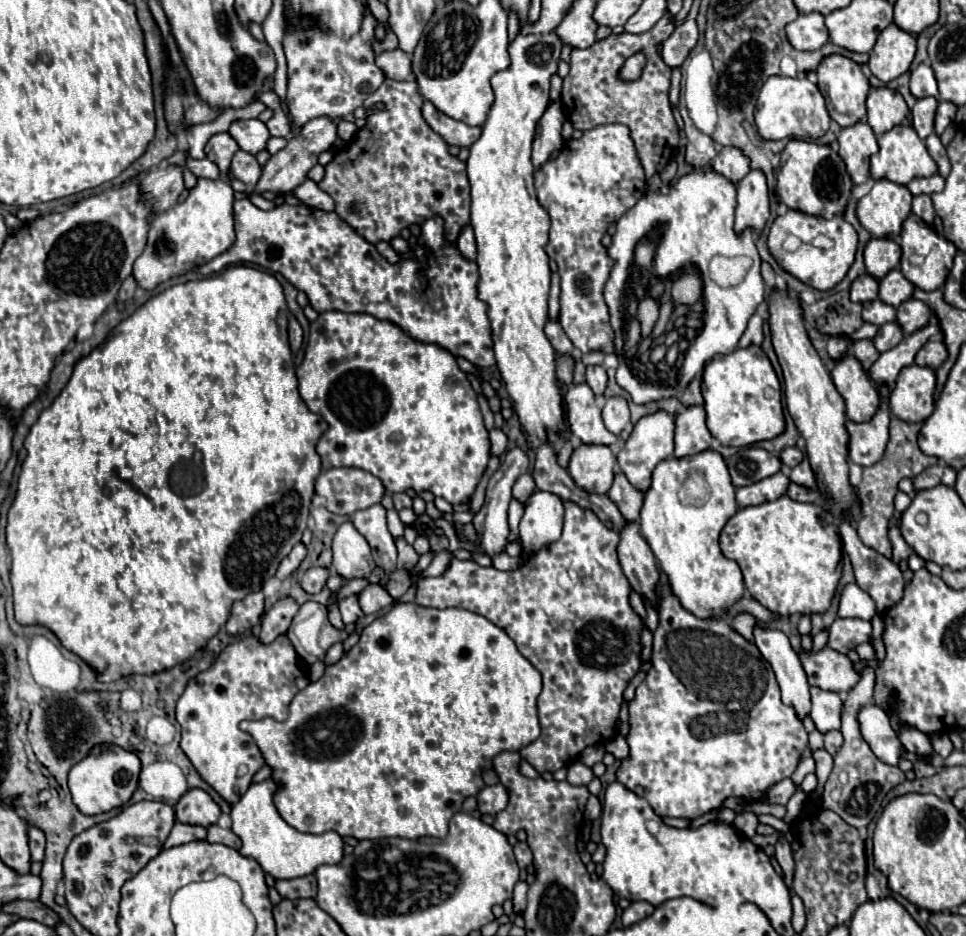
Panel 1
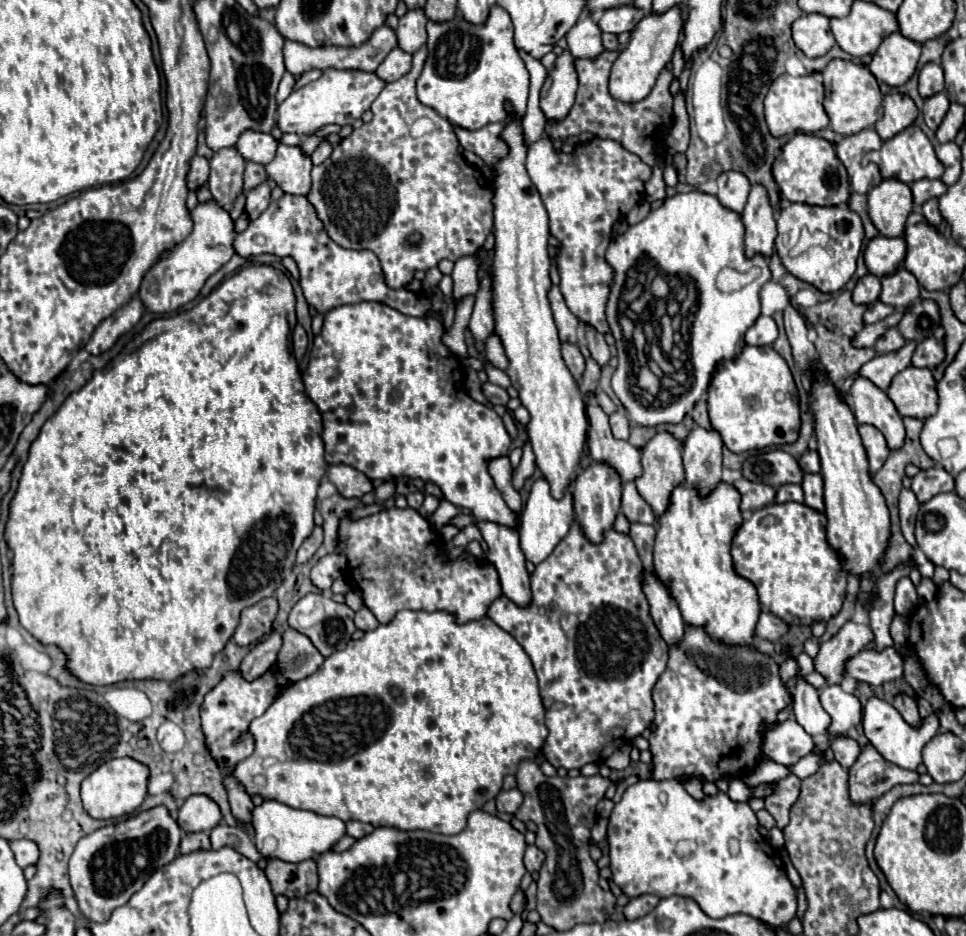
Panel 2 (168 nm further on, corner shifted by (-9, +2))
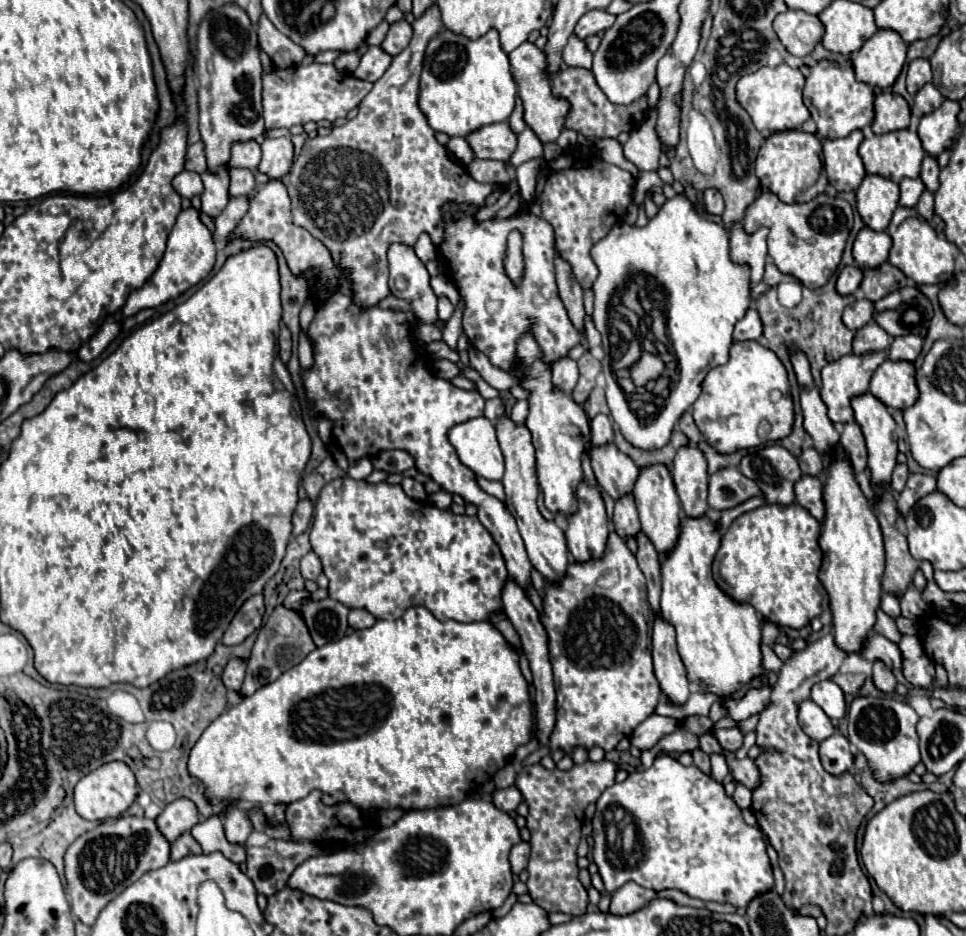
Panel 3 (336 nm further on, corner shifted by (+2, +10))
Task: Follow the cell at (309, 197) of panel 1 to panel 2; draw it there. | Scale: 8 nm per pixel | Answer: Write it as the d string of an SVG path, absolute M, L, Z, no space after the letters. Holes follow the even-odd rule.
M278 144L274 160L266 166L266 174L276 186L280 186L286 194L300 194L300 196L306 196L308 188L312 186L310 170L312 162L308 154L304 154L300 146L286 146L286 144Z

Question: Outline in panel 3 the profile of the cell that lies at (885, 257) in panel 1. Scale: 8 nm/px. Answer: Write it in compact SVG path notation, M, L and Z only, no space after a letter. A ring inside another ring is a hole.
M861 228L853 242L853 258L861 268L879 268L891 250L891 236L871 228Z

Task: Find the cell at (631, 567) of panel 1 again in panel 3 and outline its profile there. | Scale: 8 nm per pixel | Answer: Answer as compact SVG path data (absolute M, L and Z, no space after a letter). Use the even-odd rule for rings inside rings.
M653 616L653 664L661 692L671 702L685 704L689 698L685 664L677 652L673 626L663 616Z

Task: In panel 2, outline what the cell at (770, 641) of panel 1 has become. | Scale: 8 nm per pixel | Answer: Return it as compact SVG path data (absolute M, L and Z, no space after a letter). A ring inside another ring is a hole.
M798 678L796 686L792 690L792 698L794 698L796 722L806 730L806 734L818 736L818 734L828 732L832 718L822 708L816 688L806 684L804 678Z

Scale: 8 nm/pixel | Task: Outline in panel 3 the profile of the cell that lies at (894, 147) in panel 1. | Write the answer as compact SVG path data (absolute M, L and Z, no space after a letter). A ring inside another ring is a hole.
M905 128L863 140L859 154L869 174L879 174L893 182L901 182L903 178L919 176L925 150L917 132Z

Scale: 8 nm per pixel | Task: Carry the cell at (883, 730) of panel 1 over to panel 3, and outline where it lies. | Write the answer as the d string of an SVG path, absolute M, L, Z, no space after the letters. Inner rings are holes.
M857 696L849 706L847 718L849 718L849 736L847 738L853 746L857 746L865 754L865 758L869 760L869 766L871 766L871 770L873 770L873 774L879 782L887 782L887 780L895 780L895 778L905 776L921 760L921 756L919 756L919 738L917 738L917 732L915 732L915 724L917 724L919 716L905 700L889 698L889 696L885 696L885 698Z

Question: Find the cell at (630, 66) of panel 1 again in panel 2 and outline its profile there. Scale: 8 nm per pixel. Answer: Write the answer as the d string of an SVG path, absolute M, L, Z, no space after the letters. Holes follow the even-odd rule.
M672 6L664 14L650 12L636 24L636 28L630 32L628 46L618 54L618 58L610 70L610 94L616 100L632 104L632 102L644 100L652 92L658 74L666 68L666 64L674 56L682 22L684 20L682 20L680 6Z

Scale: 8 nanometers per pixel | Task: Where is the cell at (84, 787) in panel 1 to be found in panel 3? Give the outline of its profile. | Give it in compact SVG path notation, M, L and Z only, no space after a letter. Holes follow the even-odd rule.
M109 762L83 776L75 786L75 810L85 820L105 820L123 814L137 796L137 780L125 762Z

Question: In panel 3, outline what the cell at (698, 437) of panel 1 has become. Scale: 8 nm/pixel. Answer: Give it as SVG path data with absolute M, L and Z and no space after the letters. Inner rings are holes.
M685 444L673 460L673 482L687 516L703 516L707 512L707 460L697 444Z

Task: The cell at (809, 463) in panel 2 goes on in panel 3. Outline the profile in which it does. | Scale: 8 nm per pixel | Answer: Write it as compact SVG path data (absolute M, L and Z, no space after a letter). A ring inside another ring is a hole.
M807 448L801 452L801 456L797 458L799 466L803 470L803 474L811 474L811 476L819 476L823 470L823 460L821 454L815 448Z

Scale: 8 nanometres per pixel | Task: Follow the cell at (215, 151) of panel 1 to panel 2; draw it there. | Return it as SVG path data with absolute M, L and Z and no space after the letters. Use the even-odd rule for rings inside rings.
M222 148L210 160L208 188L212 198L224 210L232 210L238 194L242 192L244 160L236 148Z

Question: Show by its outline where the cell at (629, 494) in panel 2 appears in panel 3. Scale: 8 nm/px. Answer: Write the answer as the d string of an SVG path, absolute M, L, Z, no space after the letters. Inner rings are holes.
M625 494L615 500L615 514L613 514L613 526L615 532L625 538L625 536L635 536L641 530L639 516L637 516L637 506L631 494Z

